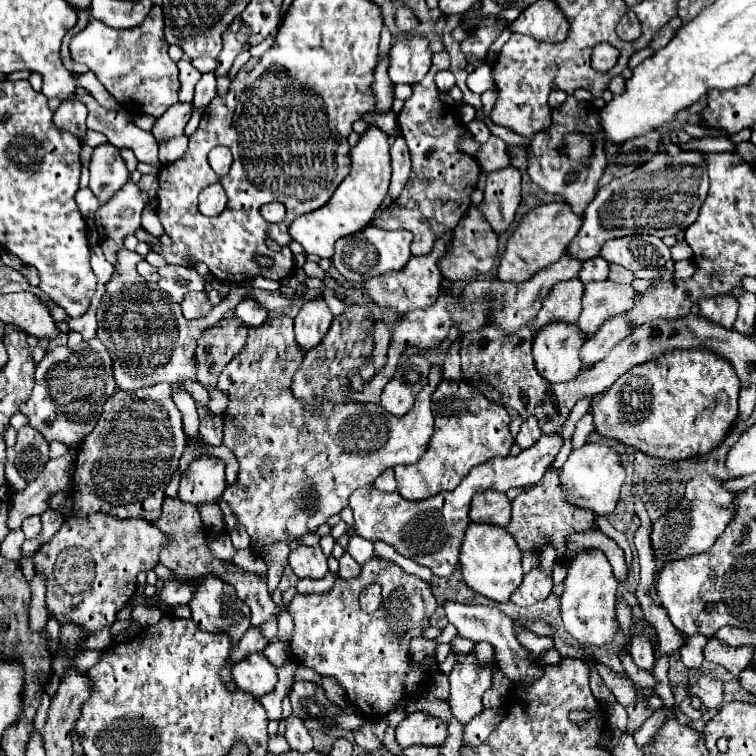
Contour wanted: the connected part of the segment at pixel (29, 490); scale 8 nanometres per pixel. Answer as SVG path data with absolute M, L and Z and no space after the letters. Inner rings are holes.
M63 455L59 459L49 459L45 469L35 481L31 481L25 491L13 495L9 509L9 529L19 529L23 519L29 515L41 515L49 509L49 499L55 493L65 493L71 489L71 475L75 471L75 455Z

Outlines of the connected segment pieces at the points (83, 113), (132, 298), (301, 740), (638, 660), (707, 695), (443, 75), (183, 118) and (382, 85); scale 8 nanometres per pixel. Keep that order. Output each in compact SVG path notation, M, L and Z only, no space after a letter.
M63 101L53 115L53 123L61 131L71 131L71 135L79 135L79 139L83 139L87 131L85 117L87 117L87 109L83 103Z
M129 249L119 251L119 267L113 273L111 281L107 283L107 291L101 299L101 305L97 307L97 321L99 321L97 337L109 349L109 355L113 359L113 377L117 387L123 391L151 387L161 381L167 383L177 383L179 379L197 381L193 351L201 331L215 325L225 315L225 311L233 309L243 299L247 297L255 299L271 313L283 311L285 307L293 305L293 299L285 299L277 291L271 293L255 289L249 283L241 283L241 285L231 285L229 295L217 307L213 307L213 311L207 317L187 321L177 303L171 303L171 299L167 299L167 295L163 295L163 291L159 291L157 285L143 281L143 277L135 271L135 265L143 259L145 257L135 251Z
M289 715L285 719L285 723L287 723L287 727L285 727L285 739L289 741L291 749L311 751L313 749L313 739L311 739L311 733L307 731L307 727L303 725L303 721L299 721L293 715Z
M633 637L631 647L629 647L629 655L633 657L635 665L645 671L651 671L655 665L655 651L653 651L653 645L647 643L647 639Z
M703 675L693 685L689 685L687 693L691 697L699 697L707 709L719 707L723 703L723 681Z
M439 71L439 73L435 75L435 83L437 83L439 89L447 91L447 89L451 89L451 87L455 85L455 77L453 77L451 71Z
M175 103L171 105L163 117L159 117L151 129L157 143L165 139L173 139L185 133L185 125L191 119L191 103Z
M389 55L381 57L377 61L375 67L375 81L373 81L373 95L375 95L375 115L385 115L391 111L391 103L393 103L393 83L387 75L387 61Z

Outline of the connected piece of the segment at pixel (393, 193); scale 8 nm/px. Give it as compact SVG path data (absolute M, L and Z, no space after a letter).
M399 135L395 137L393 145L391 145L391 167L393 167L393 175L391 175L391 185L389 185L389 197L395 199L411 173L411 157L409 157L409 149L405 139Z

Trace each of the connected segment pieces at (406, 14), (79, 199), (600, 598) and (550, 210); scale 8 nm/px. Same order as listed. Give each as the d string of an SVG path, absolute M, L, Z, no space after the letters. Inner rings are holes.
M401 7L395 15L395 21L397 21L397 27L401 31L409 31L409 29L415 29L419 25L419 19L407 9L407 7Z
M79 189L76 193L75 200L77 205L79 205L79 209L81 209L81 213L83 213L83 217L87 221L91 221L95 217L95 211L99 209L99 203L97 203L95 195L89 189Z
M595 549L589 553L577 555L569 565L569 573L563 585L565 589L561 595L561 617L563 617L565 631L583 647L611 643L619 631L619 625L615 619L617 579L613 577L611 565L603 555L603 551Z
M549 203L537 209L531 209L527 215L523 215L521 225L509 237L507 249L497 269L497 277L501 281L511 281L511 283L523 283L531 279L537 271L561 259L563 251L577 235L579 227L581 227L581 217L575 215L567 203Z

